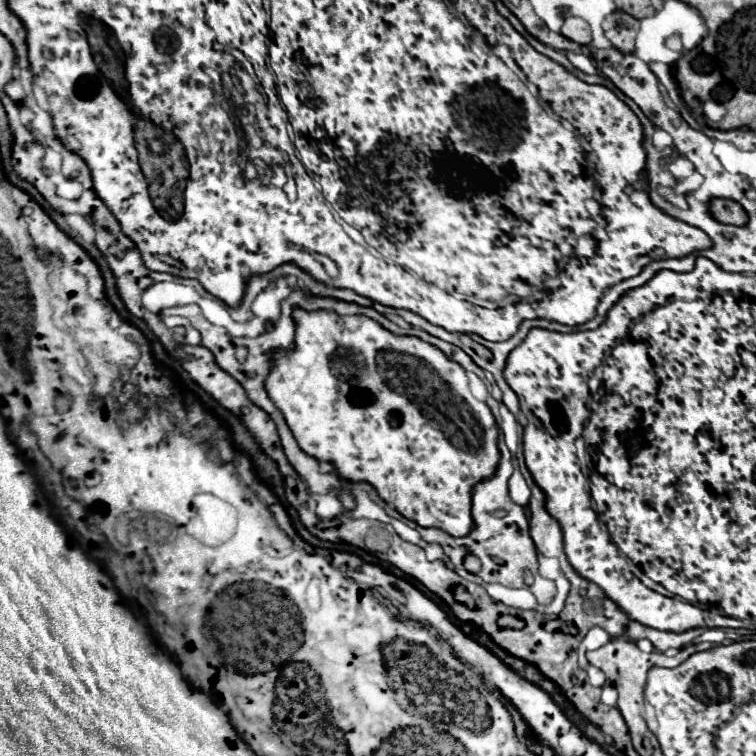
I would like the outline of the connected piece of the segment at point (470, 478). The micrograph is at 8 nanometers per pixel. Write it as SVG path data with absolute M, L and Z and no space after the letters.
M294 308L292 310L292 320L296 326L294 332L294 348L292 350L276 350L272 356L272 368L266 376L264 388L270 396L270 400L276 404L278 410L282 410L288 428L292 430L298 446L312 458L316 458L318 462L328 462L334 468L334 474L338 474L342 480L350 480L350 482L368 482L376 488L378 496L394 506L404 518L416 522L422 528L440 528L452 536L468 536L474 528L474 520L472 520L472 488L494 476L498 462L500 462L500 448L498 448L498 424L490 412L490 408L486 406L486 402L480 402L472 396L470 388L468 388L468 376L466 370L450 360L442 350L438 350L436 346L416 338L416 336L396 336L394 332L382 328L378 322L374 322L368 316L358 316L360 318L360 326L358 330L348 330L342 322L342 318L332 312L332 310L302 310L302 308Z

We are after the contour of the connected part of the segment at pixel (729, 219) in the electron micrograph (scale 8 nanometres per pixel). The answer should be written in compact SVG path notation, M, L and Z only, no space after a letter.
M714 198L708 204L710 214L722 222L722 224L734 224L734 226L744 226L748 222L748 214L744 212L744 208L740 208L740 204L736 204L734 200L726 200L726 198Z

